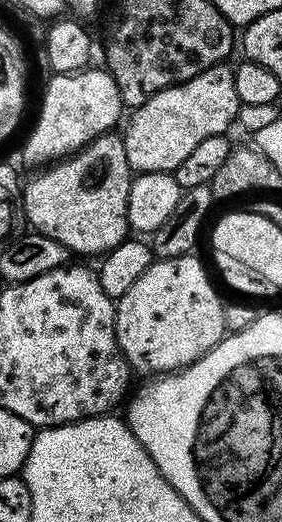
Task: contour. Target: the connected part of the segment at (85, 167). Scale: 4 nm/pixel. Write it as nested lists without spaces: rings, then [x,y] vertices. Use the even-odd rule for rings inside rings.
[[[120,135],[95,138],[72,156],[50,163],[38,172],[41,173],[23,184],[23,216],[32,231],[55,238],[70,253],[94,258],[119,246],[130,235],[127,194],[131,169]]]

